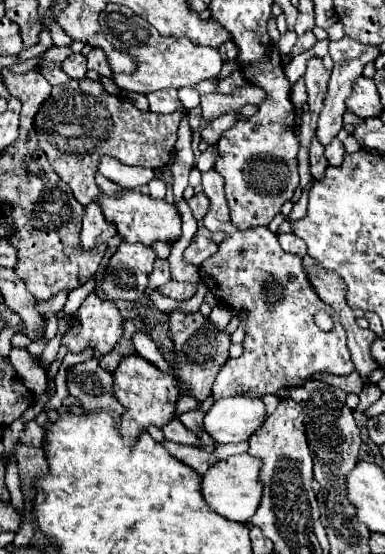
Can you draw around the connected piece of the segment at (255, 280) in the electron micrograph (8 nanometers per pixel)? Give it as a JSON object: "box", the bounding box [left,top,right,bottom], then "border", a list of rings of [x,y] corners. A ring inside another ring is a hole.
{"box":[200,169,354,397],"border":[[[216,169],[202,173],[202,187],[212,203],[208,215],[202,219],[204,227],[210,231],[224,231],[226,239],[220,243],[218,253],[200,265],[200,277],[220,303],[234,309],[240,319],[246,319],[244,355],[228,359],[216,377],[212,397],[276,395],[276,391],[288,385],[312,381],[320,371],[350,375],[354,363],[348,355],[346,331],[338,321],[338,313],[316,295],[302,259],[282,251],[276,235],[272,235],[268,227],[240,231],[232,225],[224,197],[224,181]],[[318,309],[332,315],[332,331],[316,327],[314,313]]]}

